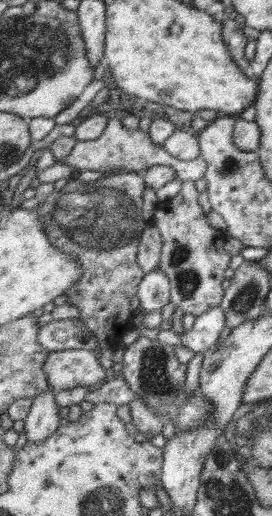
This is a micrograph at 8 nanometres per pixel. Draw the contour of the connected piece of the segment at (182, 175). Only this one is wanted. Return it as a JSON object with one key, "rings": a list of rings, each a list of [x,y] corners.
{"rings":[[[108,118],[107,125],[103,133],[97,139],[79,141],[67,157],[63,158],[62,163],[69,165],[75,171],[101,171],[103,176],[111,174],[121,174],[125,172],[135,172],[143,175],[153,165],[167,165],[174,169],[176,177],[183,182],[185,180],[197,181],[205,175],[206,163],[201,157],[193,160],[182,160],[178,157],[171,156],[161,144],[155,144],[151,140],[148,131],[136,129],[128,129],[121,124],[119,118]]]}

